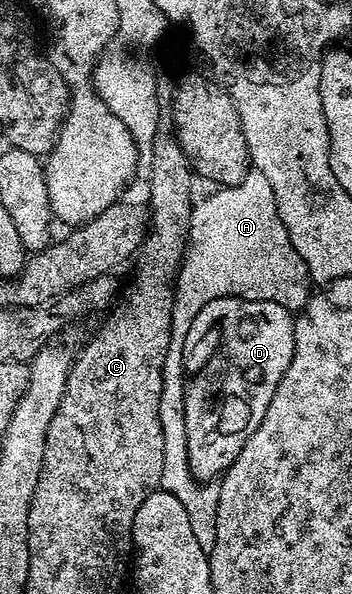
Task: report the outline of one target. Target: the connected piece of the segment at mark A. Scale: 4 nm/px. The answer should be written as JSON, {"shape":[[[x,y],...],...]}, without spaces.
{"shape":[[[258,174],[255,181],[257,187],[242,185],[239,187],[221,187],[214,195],[205,199],[205,212],[200,212],[195,226],[191,231],[191,246],[187,258],[175,275],[175,294],[173,297],[173,312],[169,326],[169,344],[165,350],[165,360],[161,369],[161,396],[159,401],[159,421],[161,428],[167,433],[180,432],[185,421],[185,334],[191,329],[191,321],[213,299],[223,299],[230,294],[229,283],[245,301],[260,301],[266,299],[272,303],[283,305],[291,313],[300,312],[309,302],[311,276],[303,257],[297,255],[295,245],[291,245],[291,237],[283,225],[277,212],[275,193],[271,189],[271,181]]]}

